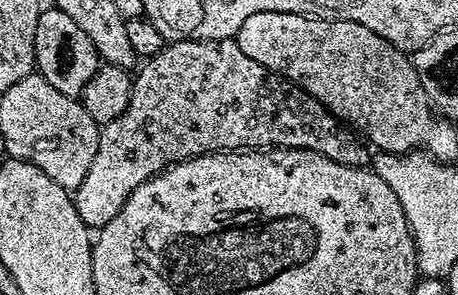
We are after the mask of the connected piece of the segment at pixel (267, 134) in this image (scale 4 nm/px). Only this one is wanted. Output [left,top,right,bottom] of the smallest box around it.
[73,39,372,229]

